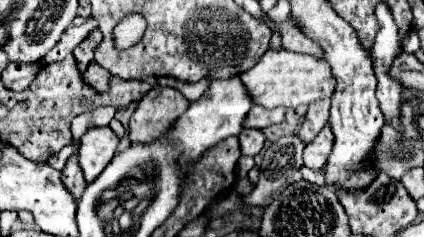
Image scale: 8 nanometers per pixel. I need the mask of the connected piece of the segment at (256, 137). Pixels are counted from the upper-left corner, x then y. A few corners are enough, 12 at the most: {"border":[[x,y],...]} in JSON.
{"border":[[257,128],[239,134],[241,152],[255,156],[265,146],[265,134]]}

